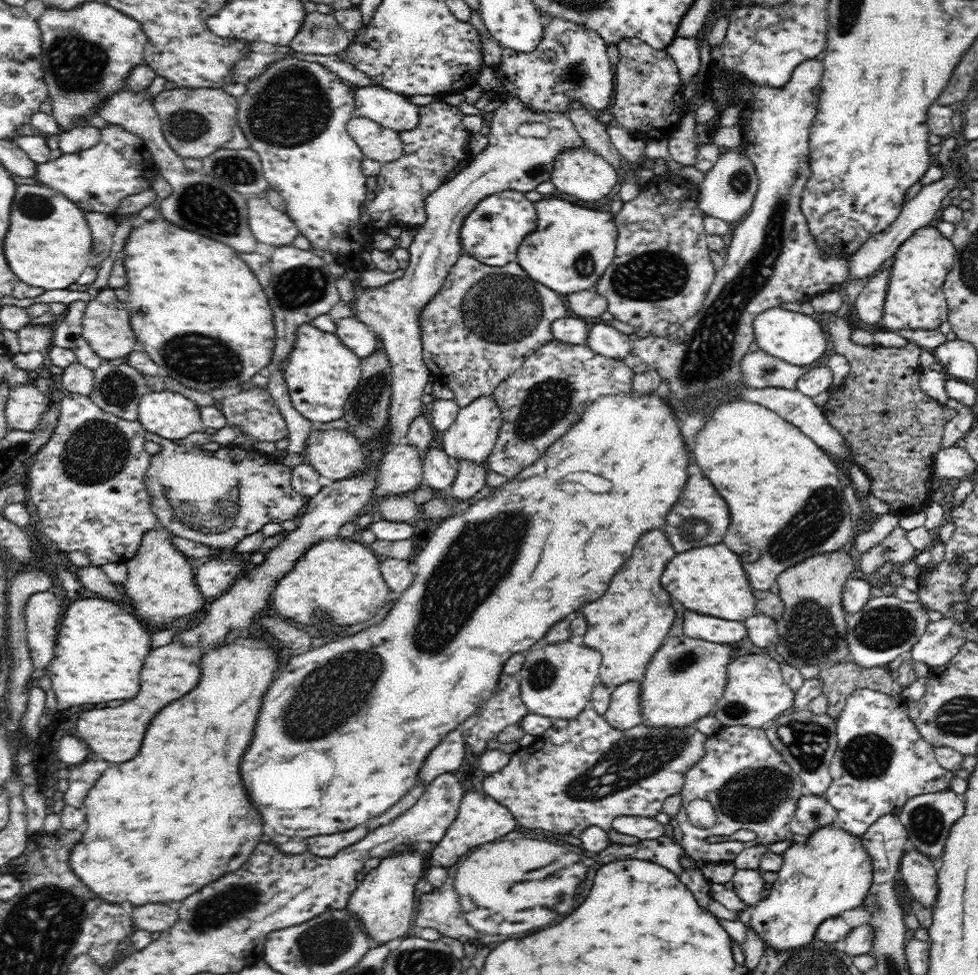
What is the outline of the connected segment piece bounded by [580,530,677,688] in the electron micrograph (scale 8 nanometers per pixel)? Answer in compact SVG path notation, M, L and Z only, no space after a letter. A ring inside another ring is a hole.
M654 530L654 532L644 534L638 540L632 558L614 574L606 594L600 600L596 600L592 604L586 604L580 610L587 622L587 630L580 638L580 642L586 645L586 647L600 652L603 657L599 670L599 679L601 684L606 685L606 687L616 688L621 684L638 681L644 677L647 665L652 661L656 650L670 636L668 632L670 632L676 614L674 614L674 608L670 606L670 596L660 586L660 576L662 576L664 568L667 568L670 560L676 554L662 530Z

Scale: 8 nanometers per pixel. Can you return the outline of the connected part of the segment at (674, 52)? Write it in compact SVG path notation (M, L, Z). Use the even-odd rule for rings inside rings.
M676 37L666 49L667 55L677 65L684 86L695 79L701 65L700 38Z

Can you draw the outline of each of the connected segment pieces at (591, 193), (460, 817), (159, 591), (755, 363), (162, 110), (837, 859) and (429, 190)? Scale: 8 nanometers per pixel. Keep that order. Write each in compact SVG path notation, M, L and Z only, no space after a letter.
M588 148L572 149L557 156L551 182L554 183L559 194L568 194L584 202L598 202L612 192L618 184L617 177L618 173L615 168L598 153Z
M475 789L468 791L462 798L454 822L448 827L442 840L435 843L432 848L432 864L444 868L454 866L466 852L500 839L502 836L512 832L516 828L516 824L516 819L514 819L514 815L508 808L496 803L496 800L484 794L484 791L479 792Z
M160 528L144 534L140 550L127 563L128 576L124 582L128 605L140 620L156 628L164 628L166 624L200 610L205 601L197 588L194 568L188 557L172 546L170 536L170 532Z
M760 350L744 356L740 366L743 382L755 389L772 386L796 389L796 380L810 369L810 366L794 366L780 361Z
M170 86L153 98L153 106L158 114L162 130L169 145L184 158L204 158L214 154L233 138L232 130L237 125L238 104L236 98L222 88L179 88Z
M828 825L812 833L806 842L794 844L783 855L783 865L777 872L778 878L769 885L769 894L750 909L748 927L762 939L765 949L774 949L776 955L806 946L816 940L817 928L824 921L841 917L844 912L862 905L864 896L872 886L872 861L862 847L861 839L850 833Z
M443 100L432 101L419 107L419 122L412 130L399 132L403 142L403 155L398 160L383 163L376 176L375 198L364 205L364 211L372 218L374 226L386 233L390 226L420 226L426 221L425 202L440 186L456 178L470 163L468 151L471 132L464 127L465 115L456 106Z

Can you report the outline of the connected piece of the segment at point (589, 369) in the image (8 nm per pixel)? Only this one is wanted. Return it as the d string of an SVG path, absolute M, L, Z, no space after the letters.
M547 342L491 394L500 407L502 426L486 467L512 479L562 438L599 396L632 393L634 375L624 361L596 354L587 344Z

